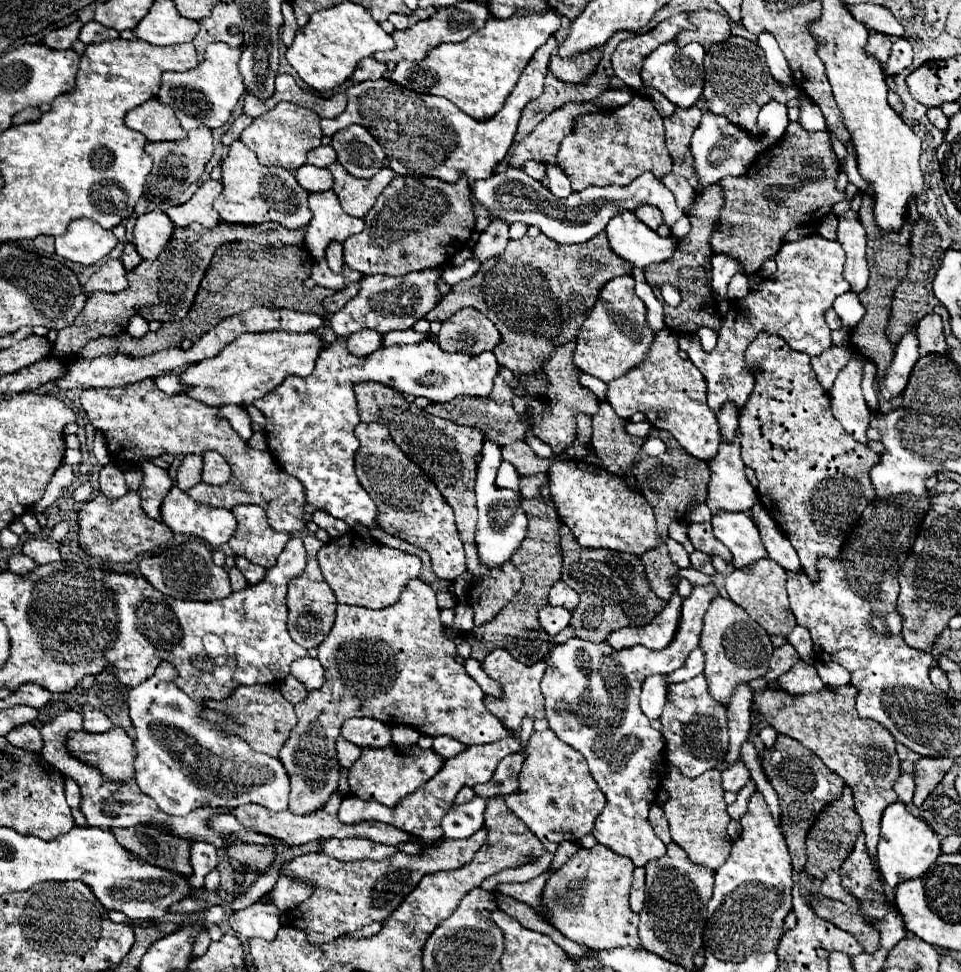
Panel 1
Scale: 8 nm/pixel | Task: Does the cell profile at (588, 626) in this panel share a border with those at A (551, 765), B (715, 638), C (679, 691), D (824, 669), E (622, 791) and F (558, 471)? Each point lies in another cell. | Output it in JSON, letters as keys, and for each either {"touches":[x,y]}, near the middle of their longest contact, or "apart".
{"A":"apart","B":"apart","C":"apart","D":"apart","E":{"touches":[589,640]},"F":{"touches":[596,547]}}

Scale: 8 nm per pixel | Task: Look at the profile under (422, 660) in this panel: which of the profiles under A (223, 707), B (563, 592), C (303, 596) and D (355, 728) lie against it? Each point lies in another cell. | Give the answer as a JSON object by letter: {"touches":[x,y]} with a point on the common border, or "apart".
{"A":{"touches":[289,731]},"B":"apart","C":{"touches":[331,627]},"D":{"touches":[366,717]}}

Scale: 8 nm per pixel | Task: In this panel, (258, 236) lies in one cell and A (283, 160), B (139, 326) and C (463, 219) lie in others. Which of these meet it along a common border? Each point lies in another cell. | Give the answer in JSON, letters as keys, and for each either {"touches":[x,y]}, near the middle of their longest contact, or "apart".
{"A":"apart","B":{"touches":[129,321]},"C":"apart"}

